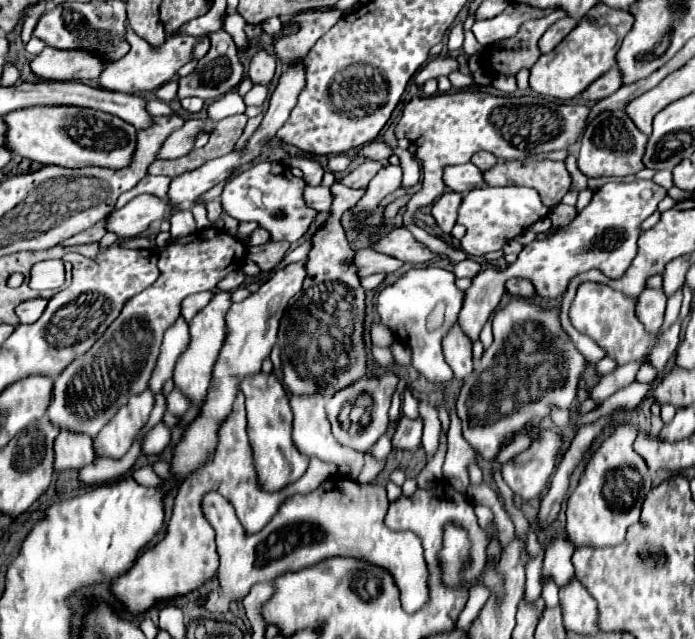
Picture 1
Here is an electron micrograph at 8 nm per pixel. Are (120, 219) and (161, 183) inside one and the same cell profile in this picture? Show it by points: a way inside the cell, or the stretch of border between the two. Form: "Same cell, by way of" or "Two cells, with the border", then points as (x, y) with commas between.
Two cells, with the border (116, 209), (126, 206), (133, 198), (141, 194), (150, 194), (151, 196), (166, 200)

